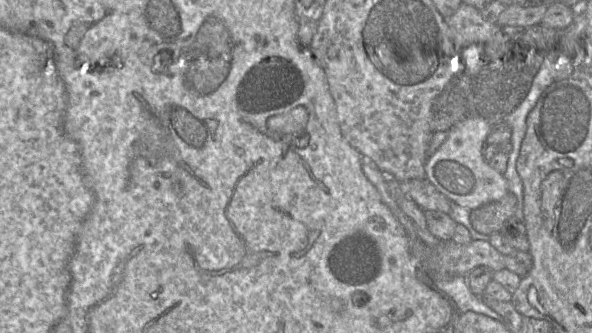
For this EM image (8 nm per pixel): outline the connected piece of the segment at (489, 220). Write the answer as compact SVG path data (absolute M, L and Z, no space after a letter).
M508 192L497 201L471 210L469 220L476 232L490 236L500 233L503 224L515 215L516 208L517 199Z

